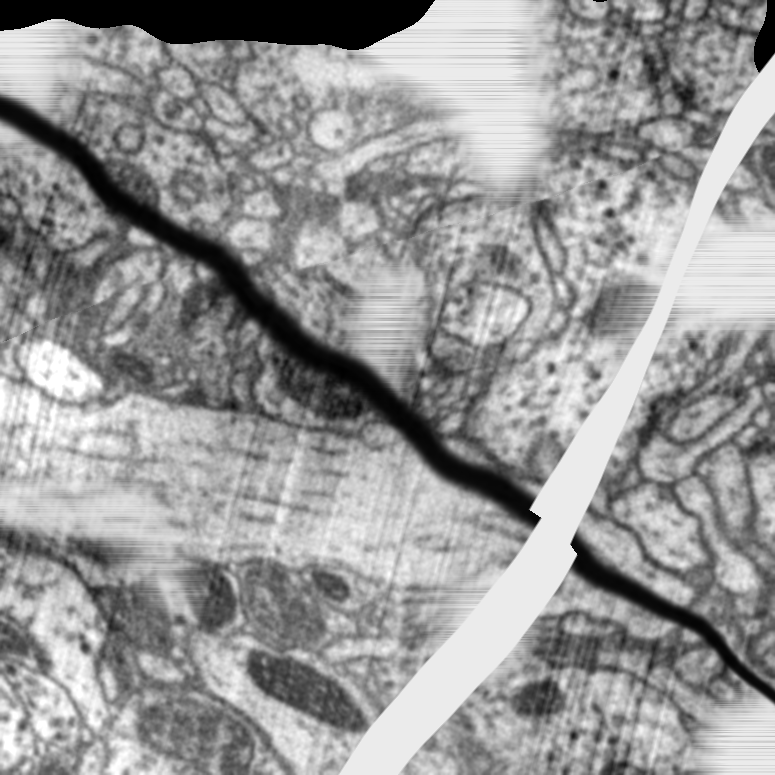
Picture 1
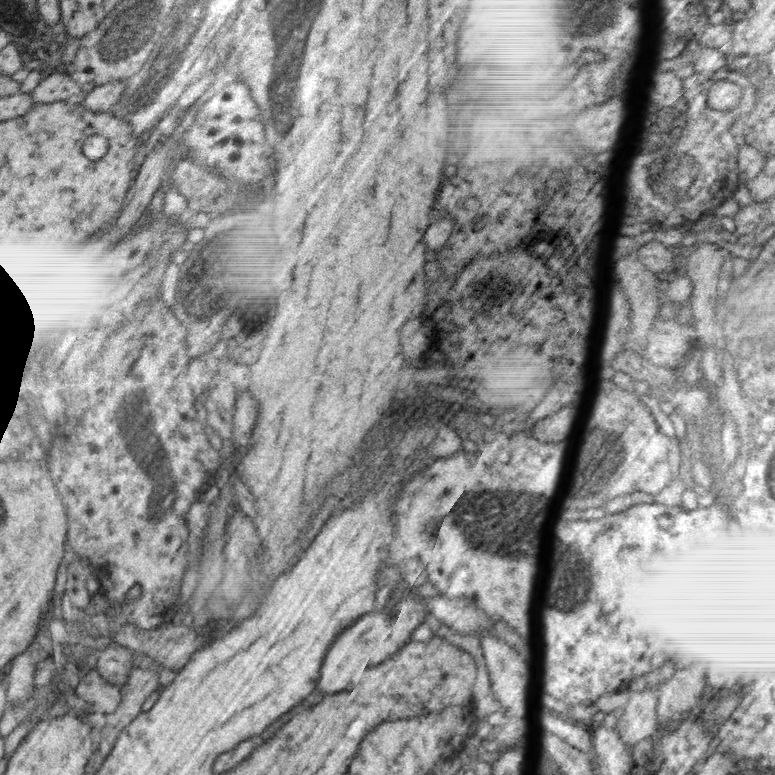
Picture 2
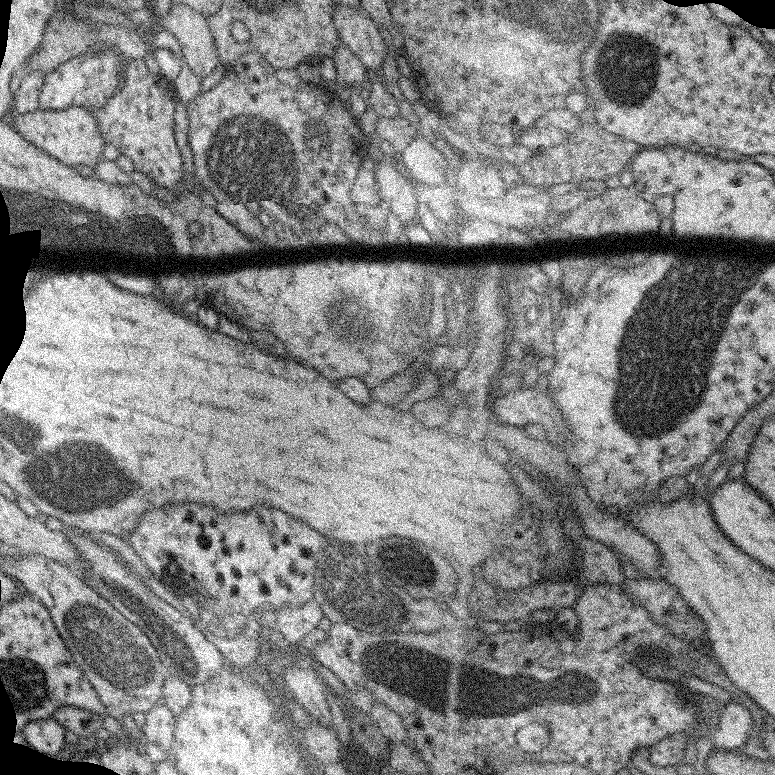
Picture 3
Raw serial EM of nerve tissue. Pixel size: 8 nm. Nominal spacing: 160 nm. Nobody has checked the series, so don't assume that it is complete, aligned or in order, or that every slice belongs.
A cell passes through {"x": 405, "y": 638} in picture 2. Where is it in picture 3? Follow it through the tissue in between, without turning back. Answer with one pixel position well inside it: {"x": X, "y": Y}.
{"x": 753, "y": 526}

